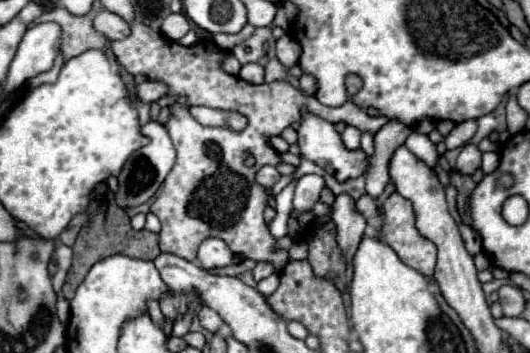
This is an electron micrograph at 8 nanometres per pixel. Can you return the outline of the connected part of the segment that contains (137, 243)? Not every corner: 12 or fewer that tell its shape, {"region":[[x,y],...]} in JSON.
{"region":[[98,183],[62,287],[72,299],[96,259],[160,255],[158,235],[134,231]]}

